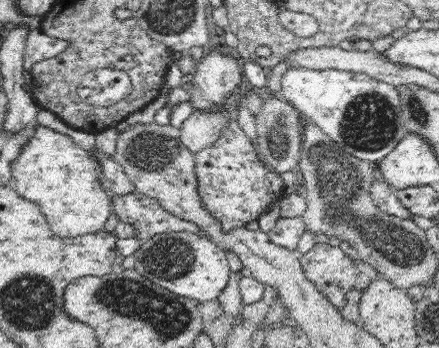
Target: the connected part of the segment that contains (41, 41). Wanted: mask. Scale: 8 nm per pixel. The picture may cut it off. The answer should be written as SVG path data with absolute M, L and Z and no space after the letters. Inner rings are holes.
M39 28L32 29L25 45L22 69L30 72L33 65L38 61L48 60L50 57L57 56L68 47L68 41L49 36L41 32Z

